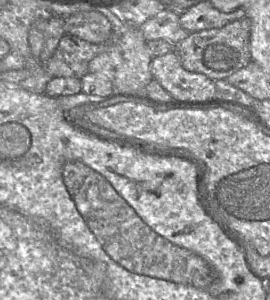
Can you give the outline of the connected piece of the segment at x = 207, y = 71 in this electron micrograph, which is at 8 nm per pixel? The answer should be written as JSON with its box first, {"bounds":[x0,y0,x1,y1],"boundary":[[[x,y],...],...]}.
{"bounds":[175,17,252,81],"boundary":[[[248,17],[237,19],[222,28],[193,32],[175,45],[182,66],[195,73],[204,74],[213,81],[226,79],[252,61],[250,52],[251,20]]]}

